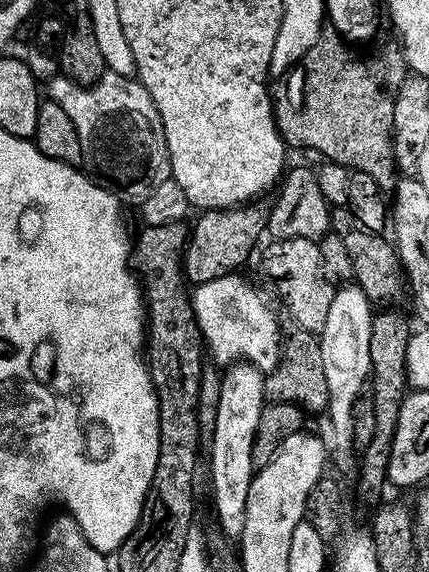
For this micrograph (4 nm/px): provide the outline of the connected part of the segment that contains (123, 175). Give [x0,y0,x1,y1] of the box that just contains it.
[45,71,170,206]

